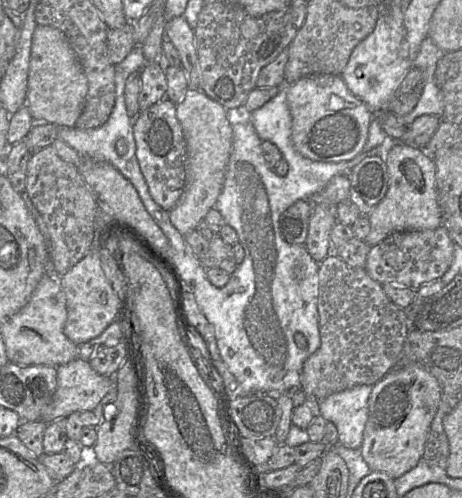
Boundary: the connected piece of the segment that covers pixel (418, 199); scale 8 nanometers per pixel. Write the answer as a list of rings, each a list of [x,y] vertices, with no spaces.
[[[396,142],[385,162],[389,173],[386,195],[368,215],[362,215],[367,216],[370,223],[370,232],[363,241],[371,247],[394,232],[433,230],[442,225],[433,157],[420,148]]]

